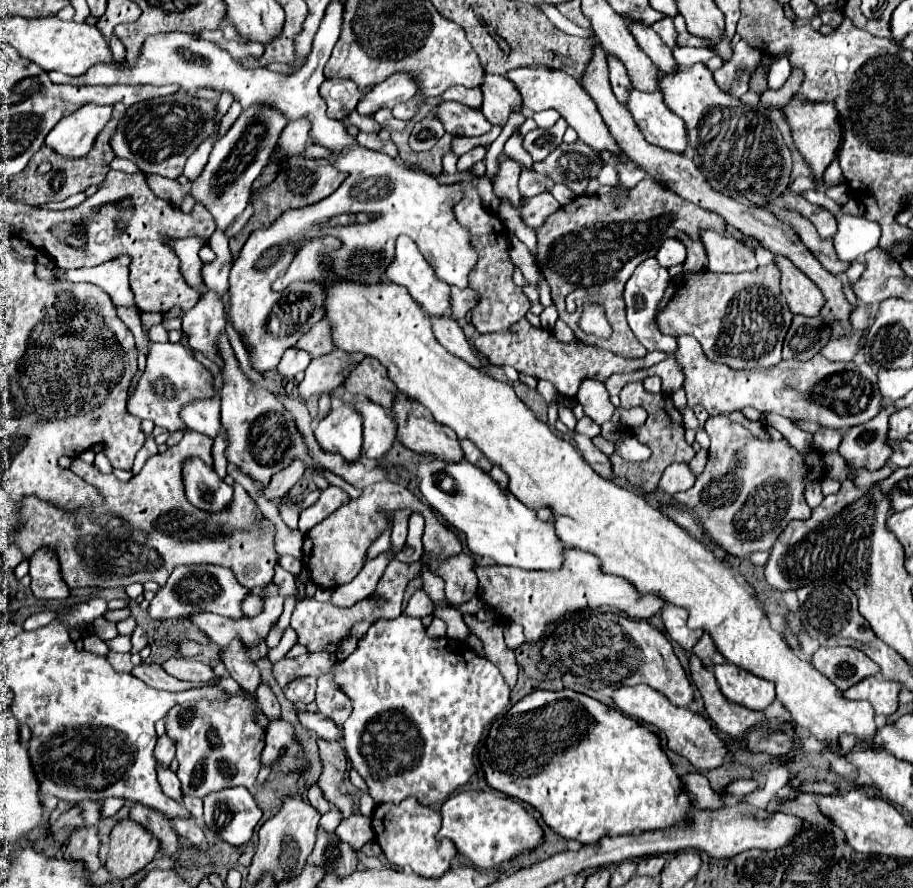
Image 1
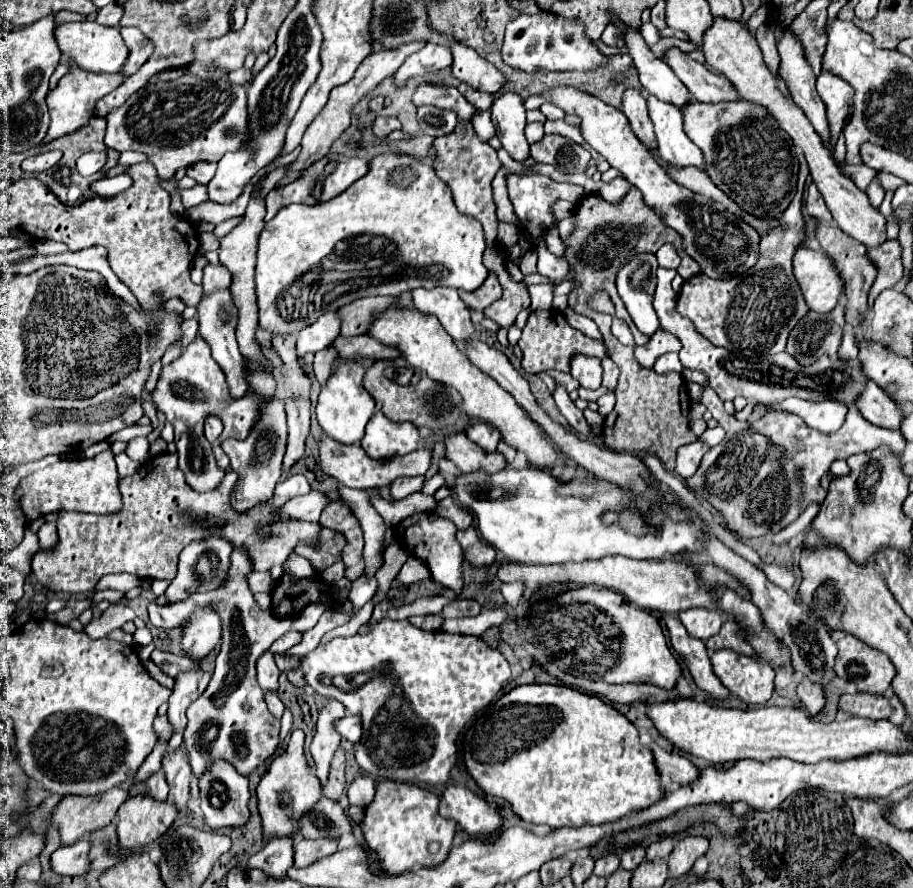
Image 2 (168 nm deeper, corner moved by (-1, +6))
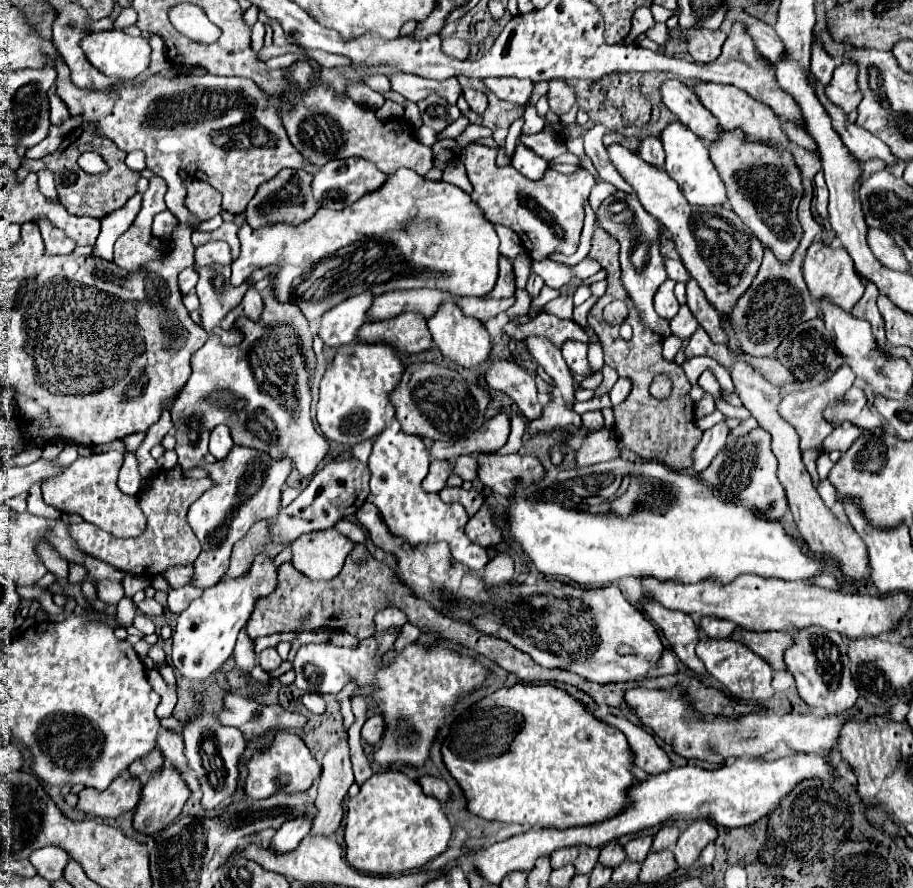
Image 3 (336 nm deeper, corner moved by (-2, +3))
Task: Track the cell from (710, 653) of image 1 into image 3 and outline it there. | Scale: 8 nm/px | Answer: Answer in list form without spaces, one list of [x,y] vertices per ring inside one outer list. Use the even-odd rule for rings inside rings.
[[[737,630],[731,634],[733,640],[741,640],[747,644],[753,652],[763,656],[773,670],[785,670],[783,652],[787,646],[791,646],[793,636],[787,632],[749,632],[749,630]]]

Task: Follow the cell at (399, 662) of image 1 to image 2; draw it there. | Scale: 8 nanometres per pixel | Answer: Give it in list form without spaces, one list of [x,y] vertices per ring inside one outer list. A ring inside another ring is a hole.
[[[402,619],[402,621],[382,621],[368,635],[336,637],[330,643],[318,645],[314,651],[310,651],[302,659],[302,671],[304,671],[306,683],[312,687],[314,693],[318,693],[322,697],[338,699],[340,703],[346,705],[346,709],[348,709],[350,715],[360,715],[360,719],[362,719],[362,739],[356,745],[356,761],[358,761],[358,765],[362,767],[364,773],[374,775],[378,779],[404,781],[404,783],[420,783],[420,785],[444,785],[450,779],[450,771],[456,767],[456,761],[458,761],[456,739],[458,739],[460,731],[476,717],[478,711],[482,711],[486,705],[490,705],[490,701],[504,687],[506,679],[510,679],[510,665],[504,659],[504,655],[500,651],[490,649],[480,637],[452,635],[452,633],[446,633],[446,631],[424,631],[424,629],[414,627],[408,619]]]

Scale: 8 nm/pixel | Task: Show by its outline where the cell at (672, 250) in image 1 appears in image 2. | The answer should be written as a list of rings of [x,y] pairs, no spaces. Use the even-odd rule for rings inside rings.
[[[662,245],[662,249],[658,249],[656,257],[658,257],[658,265],[660,265],[660,267],[676,269],[676,267],[680,265],[680,257],[678,257],[674,245]]]

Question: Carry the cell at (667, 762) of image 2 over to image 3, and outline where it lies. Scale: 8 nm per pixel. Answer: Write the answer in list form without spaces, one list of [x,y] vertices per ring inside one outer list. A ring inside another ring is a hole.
[[[613,714],[601,716],[601,720],[619,728],[625,734],[625,738],[629,742],[629,748],[635,756],[635,766],[639,766],[647,774],[659,774],[659,772],[669,770],[671,762],[669,762],[667,754],[657,746],[655,740],[651,740],[653,736],[647,730],[643,730],[641,726],[631,724],[629,720],[625,720],[621,716],[613,716]]]

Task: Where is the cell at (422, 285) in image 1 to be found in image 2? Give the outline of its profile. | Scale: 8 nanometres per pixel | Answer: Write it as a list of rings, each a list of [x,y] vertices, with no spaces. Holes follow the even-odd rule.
[[[434,287],[434,289],[412,289],[412,303],[418,311],[436,315],[442,327],[456,339],[466,341],[474,337],[476,329],[470,323],[470,311],[458,297],[456,289]]]

